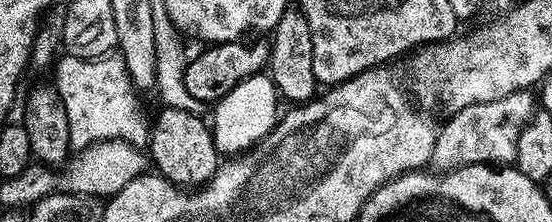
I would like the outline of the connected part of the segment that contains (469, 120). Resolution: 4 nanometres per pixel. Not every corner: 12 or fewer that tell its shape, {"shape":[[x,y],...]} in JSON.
{"shape":[[536,93],[451,112],[431,164],[514,165]]}

